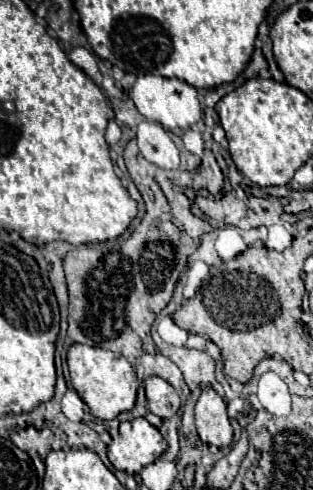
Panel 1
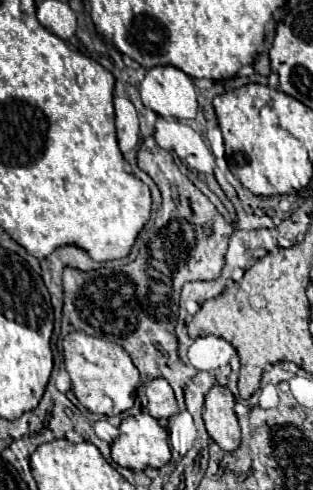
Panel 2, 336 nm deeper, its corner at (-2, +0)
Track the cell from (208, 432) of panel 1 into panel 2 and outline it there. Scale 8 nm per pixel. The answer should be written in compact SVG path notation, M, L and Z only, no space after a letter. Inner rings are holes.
M215 384L205 396L203 420L209 436L223 450L237 450L241 444L241 430L233 406L235 406L235 398L225 386Z

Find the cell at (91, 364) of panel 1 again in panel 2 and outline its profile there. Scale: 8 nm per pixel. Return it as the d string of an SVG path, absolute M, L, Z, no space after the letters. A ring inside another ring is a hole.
M71 332L63 340L63 358L71 376L73 394L89 412L117 416L133 406L139 384L139 370L133 366L129 354L119 344L99 340L83 332Z

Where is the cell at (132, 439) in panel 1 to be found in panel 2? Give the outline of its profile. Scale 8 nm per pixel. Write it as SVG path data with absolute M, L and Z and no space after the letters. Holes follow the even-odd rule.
M145 412L129 416L121 422L119 432L119 438L111 444L111 458L119 466L145 470L161 468L171 460L167 430L153 416Z

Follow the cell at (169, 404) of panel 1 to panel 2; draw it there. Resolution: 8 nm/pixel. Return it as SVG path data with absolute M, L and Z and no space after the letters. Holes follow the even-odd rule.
M155 378L155 380L145 384L145 393L143 389L144 386L142 388L142 403L146 403L143 398L147 396L147 410L153 418L157 418L157 420L169 418L169 416L179 412L175 394L173 394L173 390L165 378Z

